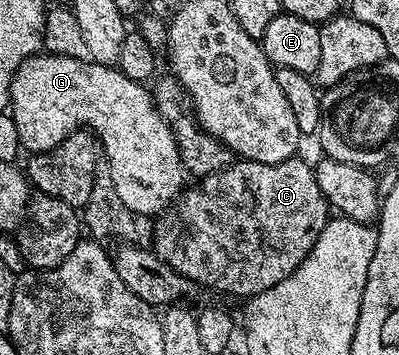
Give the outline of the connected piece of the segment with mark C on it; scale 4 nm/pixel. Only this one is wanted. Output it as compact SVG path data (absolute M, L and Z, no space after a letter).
M239 158L228 168L202 177L198 181L199 188L184 187L166 209L154 217L155 256L185 279L194 280L196 285L203 287L204 284L242 298L261 294L289 278L309 250L313 250L329 219L329 205L321 194L321 186L317 186L315 169L299 159L269 165Z

